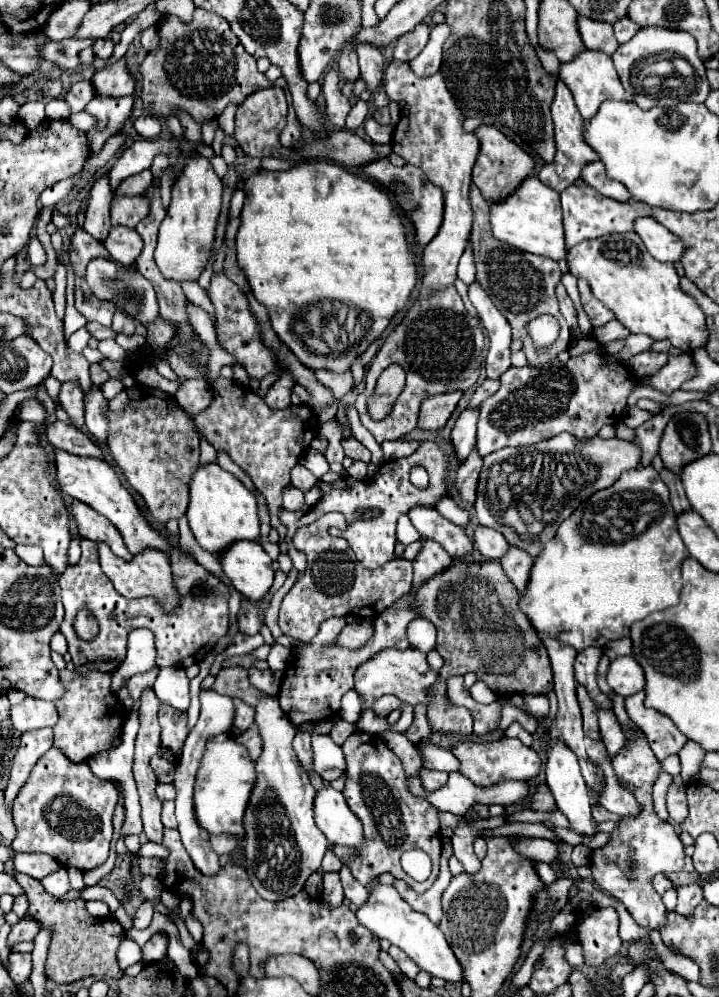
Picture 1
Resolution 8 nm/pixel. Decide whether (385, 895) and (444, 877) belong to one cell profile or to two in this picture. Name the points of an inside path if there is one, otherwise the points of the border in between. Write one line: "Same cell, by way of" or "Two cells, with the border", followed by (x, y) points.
Two cells, with the border (392, 885), (397, 890), (397, 893), (399, 893), (400, 898), (408, 903), (408, 906), (417, 910), (420, 914), (425, 914), (434, 924), (438, 924)

